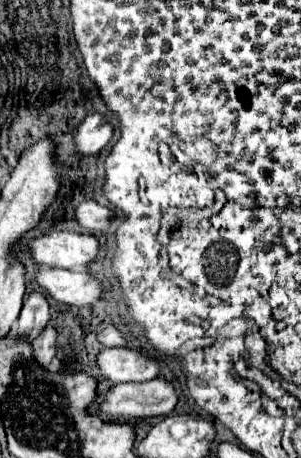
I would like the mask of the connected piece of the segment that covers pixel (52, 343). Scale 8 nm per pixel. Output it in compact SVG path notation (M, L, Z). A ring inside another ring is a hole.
M48 322L48 326L42 330L40 338L36 338L36 340L32 342L32 346L34 346L34 358L36 358L36 360L40 362L40 366L44 366L44 368L48 368L48 364L51 363L54 354L56 354L56 336L58 336L58 332L56 332L54 324Z

